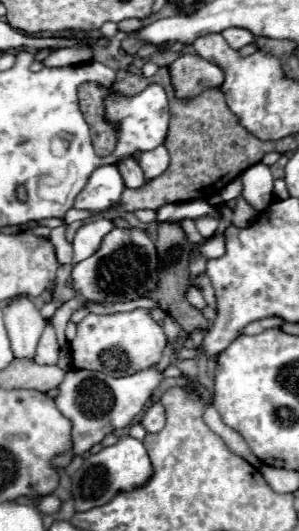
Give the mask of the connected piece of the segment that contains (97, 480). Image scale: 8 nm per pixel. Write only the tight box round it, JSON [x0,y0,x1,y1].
[72,437,152,511]

